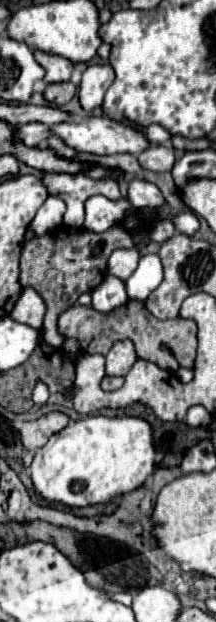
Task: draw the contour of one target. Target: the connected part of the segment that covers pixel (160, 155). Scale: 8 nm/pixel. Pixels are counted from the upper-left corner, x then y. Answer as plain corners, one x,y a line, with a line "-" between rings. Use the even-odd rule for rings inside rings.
151,145
147,151
139,155
139,163
149,171
171,171
175,163
171,145

